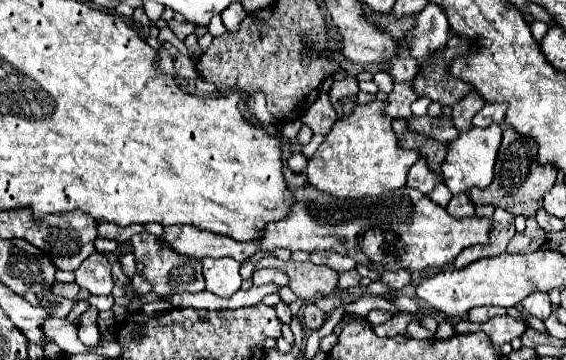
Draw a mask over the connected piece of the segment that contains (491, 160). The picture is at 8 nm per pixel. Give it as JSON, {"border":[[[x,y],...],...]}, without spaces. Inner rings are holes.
{"border":[[[492,123],[490,127],[478,129],[474,127],[468,133],[460,133],[460,137],[456,141],[450,143],[448,155],[442,161],[442,175],[444,175],[444,185],[456,195],[462,193],[466,189],[472,187],[480,187],[486,189],[492,183],[492,175],[494,175],[494,163],[496,163],[496,153],[502,141],[502,129],[498,123]]]}

